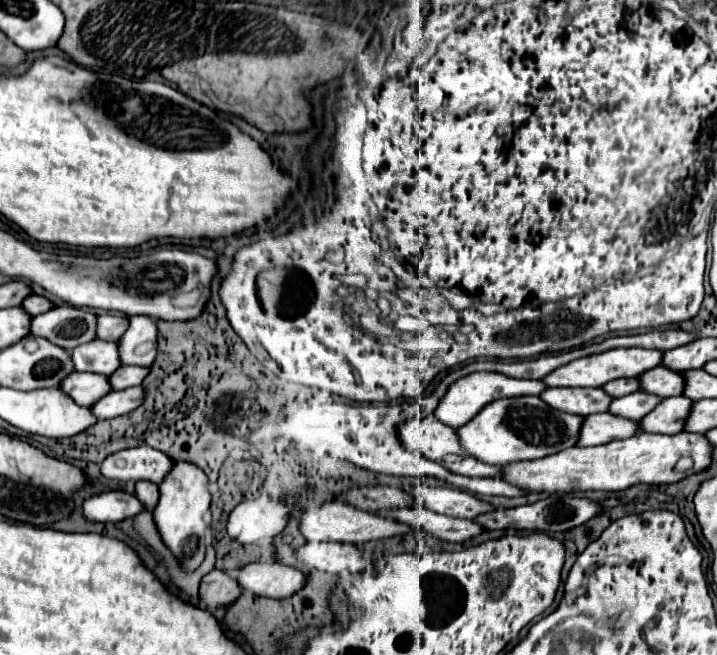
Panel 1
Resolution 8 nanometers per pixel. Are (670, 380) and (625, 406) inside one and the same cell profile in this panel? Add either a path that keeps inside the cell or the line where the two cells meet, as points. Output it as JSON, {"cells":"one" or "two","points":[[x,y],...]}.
{"cells":"two","points":[[640,390],[649,392],[653,395],[660,395],[664,398]]}

